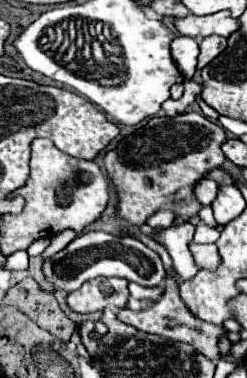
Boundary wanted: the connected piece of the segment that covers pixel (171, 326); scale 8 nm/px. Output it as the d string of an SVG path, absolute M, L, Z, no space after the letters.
M140 233L138 238L150 249L157 251L165 269L167 269L167 279L165 279L165 293L161 295L161 299L151 305L149 309L143 309L143 311L131 311L131 309L119 309L117 311L117 319L123 321L123 323L129 323L133 325L135 329L139 331L145 331L145 333L155 333L155 335L161 335L161 337L167 337L171 341L181 341L181 343L189 343L195 347L197 353L203 353L207 359L215 361L217 355L219 355L219 349L217 349L217 337L219 335L225 335L227 331L219 325L209 325L209 323L203 323L203 321L195 321L195 317L191 317L191 311L187 309L187 305L183 305L181 297L179 297L179 285L175 281L175 273L173 273L173 267L171 267L171 257L167 255L167 251L161 247L156 241L148 237L147 235Z

